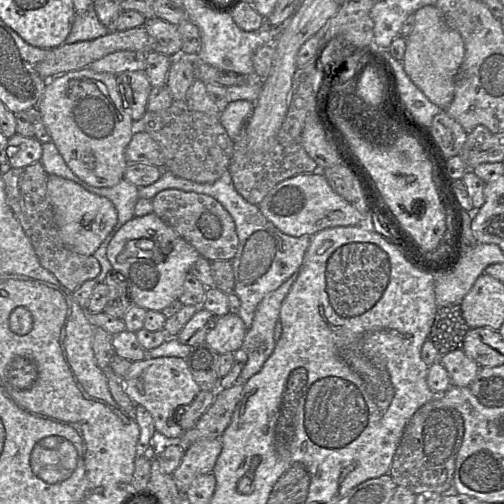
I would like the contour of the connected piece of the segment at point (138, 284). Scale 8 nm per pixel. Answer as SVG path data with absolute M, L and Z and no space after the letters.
M152 212L127 221L110 241L107 257L112 269L125 277L131 304L145 310L162 311L173 301L179 300L186 275L201 255Z

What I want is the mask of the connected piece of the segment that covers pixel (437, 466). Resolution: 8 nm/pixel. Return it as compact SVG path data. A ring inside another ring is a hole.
M441 396L420 407L405 427L389 470L397 486L408 488L418 495L434 492L441 495L453 491L456 457L464 435L461 414L447 405Z

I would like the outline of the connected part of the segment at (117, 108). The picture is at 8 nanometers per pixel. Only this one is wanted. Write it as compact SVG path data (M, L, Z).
M87 66L55 76L47 81L37 109L51 141L77 177L94 187L112 187L124 179L128 165L125 150L137 128L137 123L133 121L126 103L124 104L116 75L94 72Z

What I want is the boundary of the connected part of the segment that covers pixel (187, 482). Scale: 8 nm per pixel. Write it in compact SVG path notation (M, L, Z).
M221 437L198 440L186 449L180 465L172 474L184 496L196 477L212 472L221 449Z

